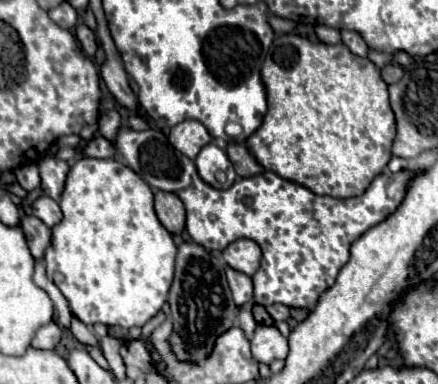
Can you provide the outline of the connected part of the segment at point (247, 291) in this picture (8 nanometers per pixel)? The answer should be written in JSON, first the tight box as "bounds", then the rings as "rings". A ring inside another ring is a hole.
{"bounds":[225,265,253,305],"rings":[[[225,265],[225,269],[227,269],[227,281],[229,281],[229,287],[231,287],[235,305],[249,303],[253,299],[253,281],[251,281],[251,277],[247,277],[245,273],[239,273],[237,269],[231,269],[229,265]]]}

